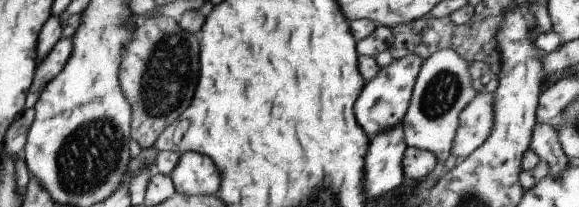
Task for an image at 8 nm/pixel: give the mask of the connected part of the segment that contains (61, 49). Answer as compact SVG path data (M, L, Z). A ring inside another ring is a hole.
M61 38L61 40L55 44L54 48L52 48L50 54L38 64L25 101L25 109L35 107L45 86L64 69L73 51L73 38Z

